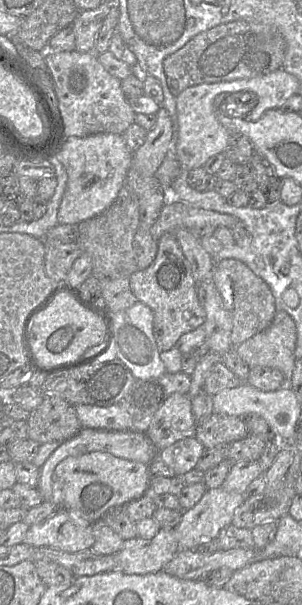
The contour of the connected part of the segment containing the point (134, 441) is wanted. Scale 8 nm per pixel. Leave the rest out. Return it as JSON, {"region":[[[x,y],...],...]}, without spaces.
{"region":[[[95,428],[86,429],[77,438],[59,445],[59,447],[48,457],[43,466],[40,468],[37,489],[42,495],[44,501],[50,501],[52,499],[53,472],[56,466],[69,456],[78,456],[94,451],[108,452],[120,458],[138,461],[145,464],[151,463],[152,458],[156,458],[159,454],[159,451],[148,438],[146,432],[138,432],[135,430],[114,431],[99,430]]]}

